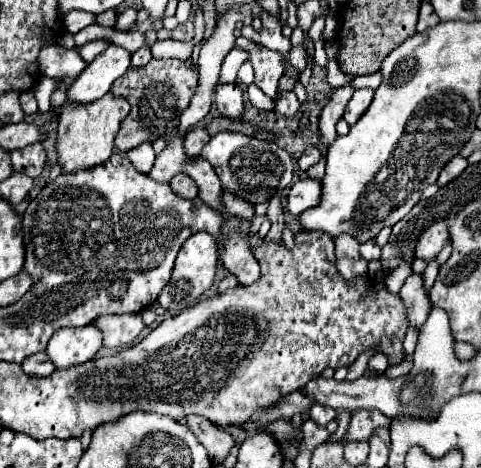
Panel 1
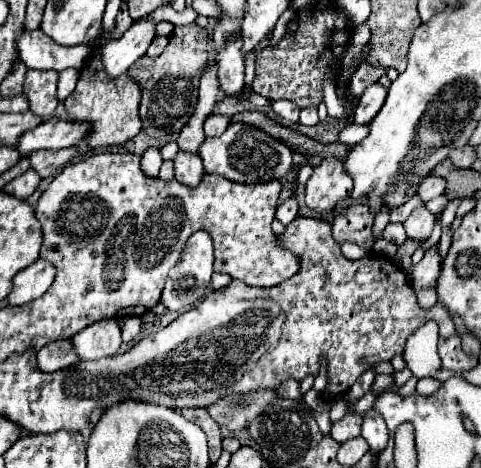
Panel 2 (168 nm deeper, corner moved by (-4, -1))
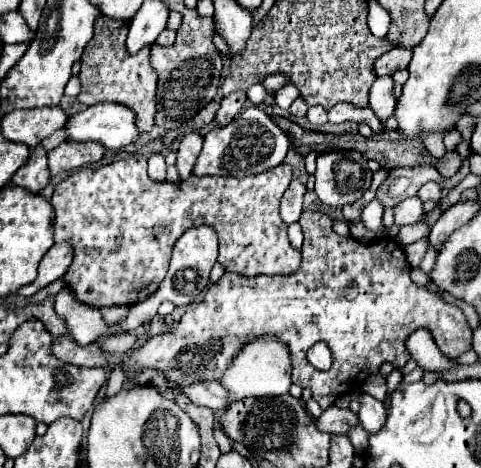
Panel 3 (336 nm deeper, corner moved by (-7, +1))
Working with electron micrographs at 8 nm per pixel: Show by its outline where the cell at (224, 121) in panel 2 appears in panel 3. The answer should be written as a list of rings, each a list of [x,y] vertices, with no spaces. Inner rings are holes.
[[[230,93],[222,99],[222,105],[216,113],[216,117],[212,119],[212,125],[214,127],[226,127],[244,107],[244,101],[246,101],[246,93]]]

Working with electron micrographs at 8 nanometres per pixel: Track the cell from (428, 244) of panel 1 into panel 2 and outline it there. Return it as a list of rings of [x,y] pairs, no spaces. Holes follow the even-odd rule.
[[[423,205],[413,209],[413,213],[403,221],[403,227],[411,239],[421,239],[425,241],[435,225],[435,215],[429,213]]]

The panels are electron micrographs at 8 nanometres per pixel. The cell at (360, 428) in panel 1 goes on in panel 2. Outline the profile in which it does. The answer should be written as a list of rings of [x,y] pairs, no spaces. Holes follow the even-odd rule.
[[[347,413],[343,419],[331,423],[331,433],[329,435],[337,443],[345,443],[347,439],[359,437],[361,435],[361,421],[363,421],[363,417],[359,413]]]

